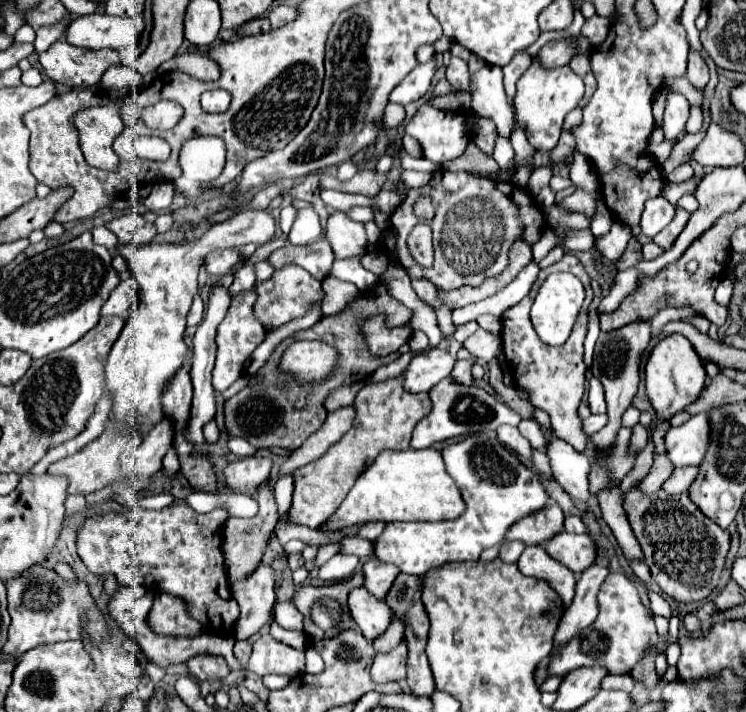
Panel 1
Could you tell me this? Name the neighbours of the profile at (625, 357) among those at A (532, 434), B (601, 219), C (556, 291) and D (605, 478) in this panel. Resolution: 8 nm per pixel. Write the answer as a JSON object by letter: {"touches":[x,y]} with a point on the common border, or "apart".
{"A":"apart","B":"apart","C":"apart","D":{"touches":[609,446]}}

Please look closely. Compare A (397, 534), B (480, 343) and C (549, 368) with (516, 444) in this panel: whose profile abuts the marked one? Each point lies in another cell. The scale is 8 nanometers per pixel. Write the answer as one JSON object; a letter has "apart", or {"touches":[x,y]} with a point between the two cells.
{"A":{"touches":[510,449]},"B":"apart","C":"apart"}

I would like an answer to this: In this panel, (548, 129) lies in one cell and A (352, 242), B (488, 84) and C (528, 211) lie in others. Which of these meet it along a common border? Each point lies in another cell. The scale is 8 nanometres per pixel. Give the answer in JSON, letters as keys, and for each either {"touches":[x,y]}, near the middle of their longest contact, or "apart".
{"A":"apart","B":{"touches":[513,111]},"C":"apart"}

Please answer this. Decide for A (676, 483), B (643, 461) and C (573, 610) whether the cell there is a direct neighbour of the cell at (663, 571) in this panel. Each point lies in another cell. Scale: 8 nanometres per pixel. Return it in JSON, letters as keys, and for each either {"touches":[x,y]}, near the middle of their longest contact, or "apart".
{"A":{"touches":[673,493]},"B":{"touches":[629,492]},"C":"apart"}

